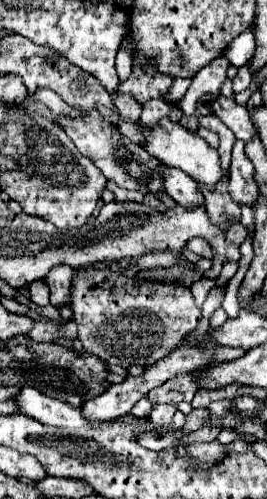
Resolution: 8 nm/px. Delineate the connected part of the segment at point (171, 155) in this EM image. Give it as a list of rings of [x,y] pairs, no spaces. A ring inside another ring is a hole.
[[[102,107],[102,115],[104,115],[104,119],[108,119],[110,123],[116,123],[116,125],[120,127],[120,131],[122,131],[128,139],[134,139],[136,143],[140,143],[142,147],[146,147],[146,151],[148,151],[152,157],[164,161],[164,163],[170,165],[170,167],[182,169],[182,171],[188,173],[192,179],[196,179],[196,181],[200,181],[200,183],[204,183],[204,185],[208,185],[208,187],[214,187],[214,185],[218,183],[218,177],[222,175],[222,171],[220,171],[220,161],[218,161],[216,149],[212,149],[200,135],[190,133],[188,129],[184,129],[180,123],[170,123],[170,119],[164,119],[164,123],[158,123],[158,127],[154,127],[154,129],[150,129],[150,131],[148,131],[148,129],[146,129],[146,131],[138,131],[138,123],[132,123],[132,125],[130,125],[130,123],[122,121],[120,115],[110,115],[110,113],[106,113],[104,107]]]

